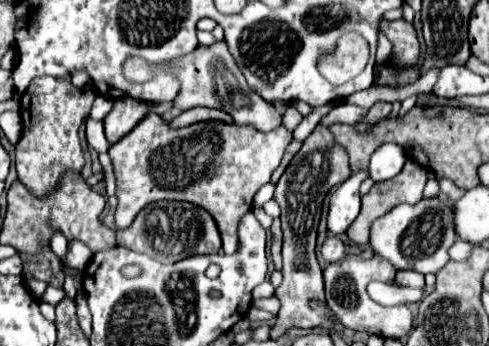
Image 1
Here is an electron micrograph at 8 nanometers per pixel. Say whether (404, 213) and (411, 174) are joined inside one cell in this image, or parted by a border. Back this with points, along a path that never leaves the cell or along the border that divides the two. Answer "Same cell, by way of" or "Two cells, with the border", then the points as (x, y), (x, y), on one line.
Two cells, with the border (369, 246), (370, 229), (377, 218), (389, 213), (399, 204), (417, 204), (417, 202), (424, 199)

